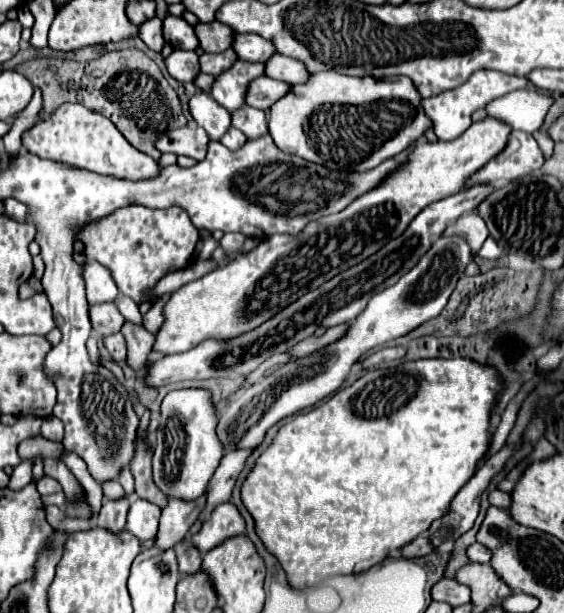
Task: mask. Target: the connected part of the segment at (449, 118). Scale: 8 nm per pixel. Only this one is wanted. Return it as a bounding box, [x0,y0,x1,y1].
[421,70,535,140]

